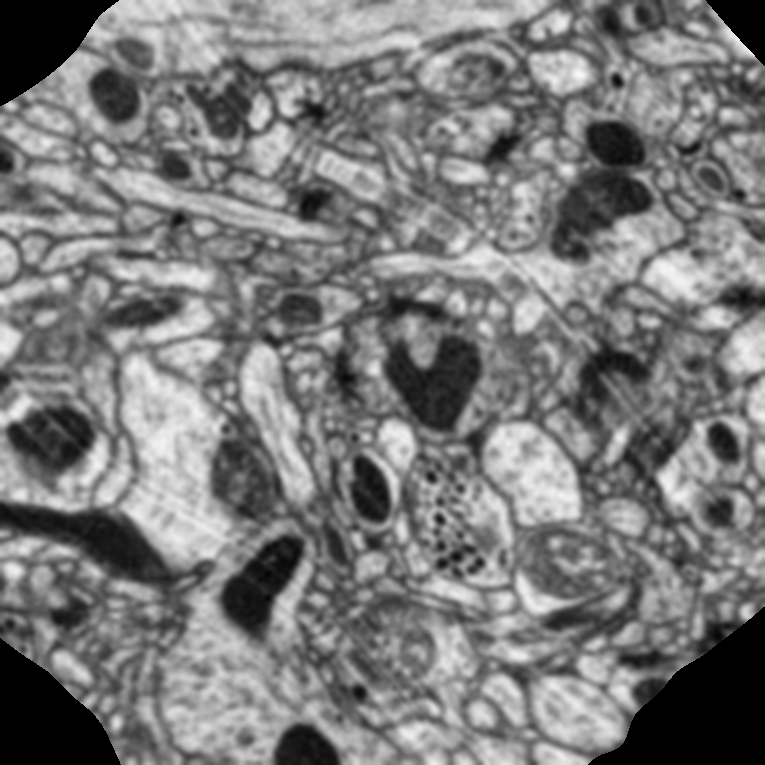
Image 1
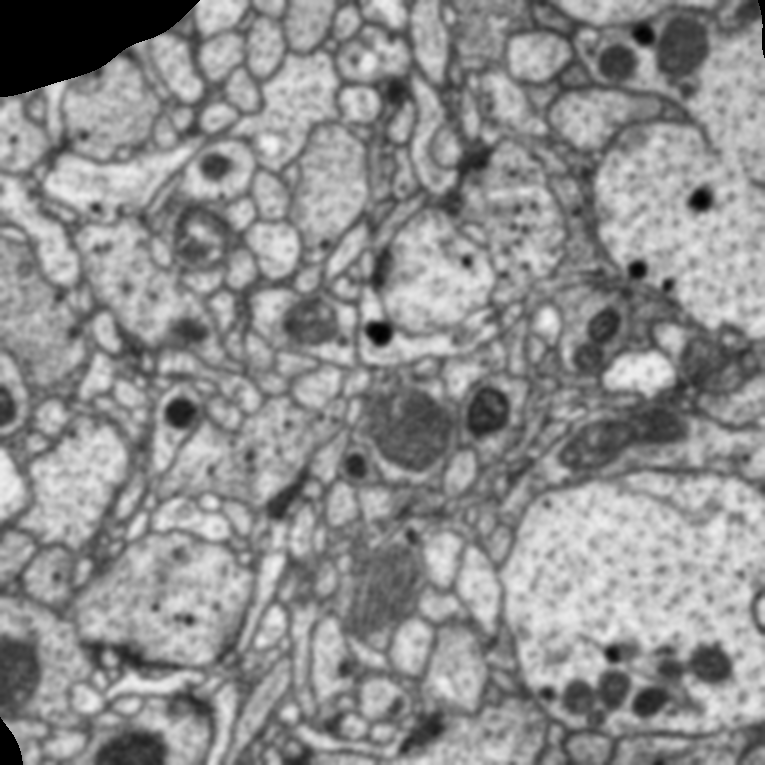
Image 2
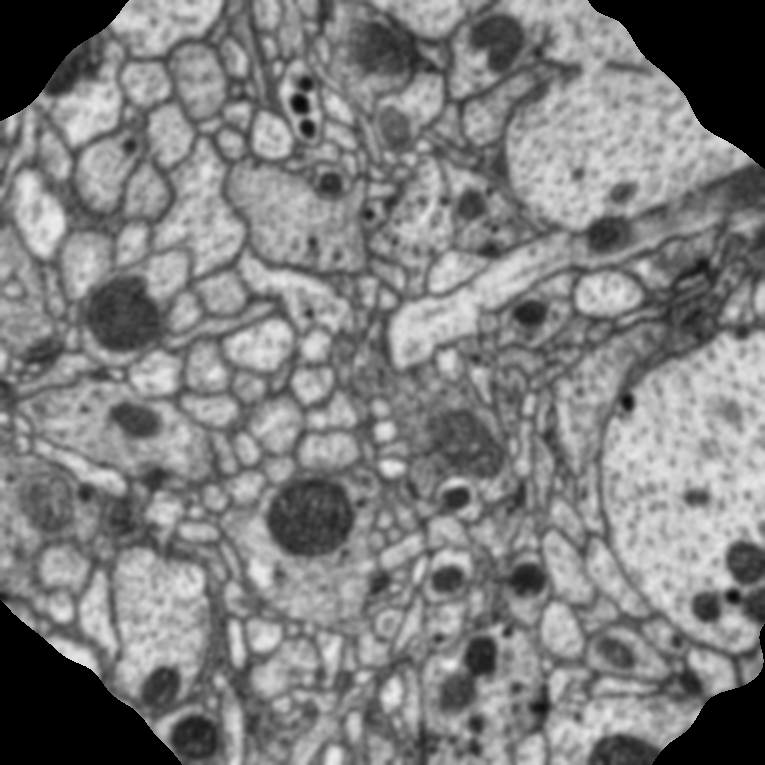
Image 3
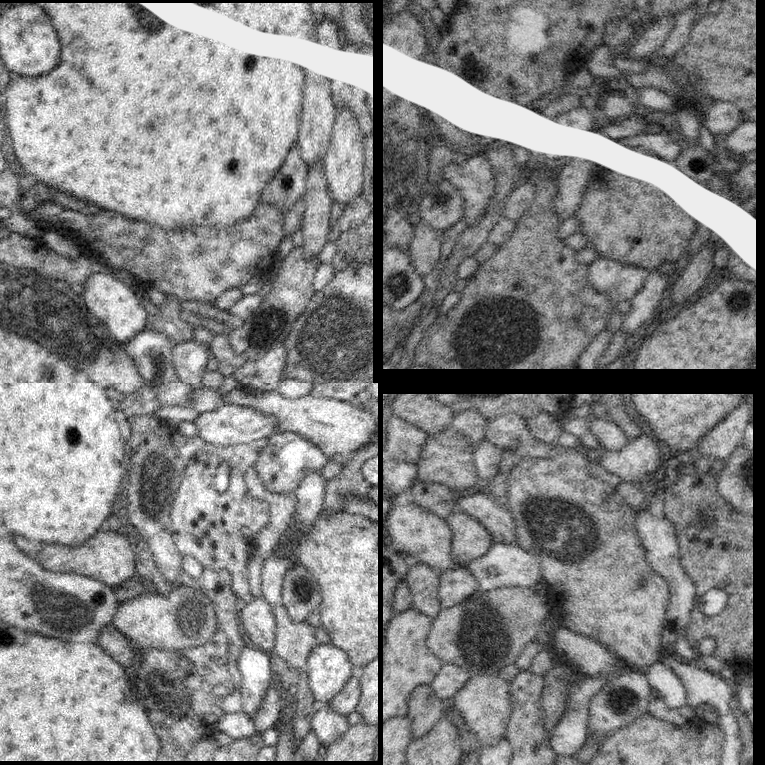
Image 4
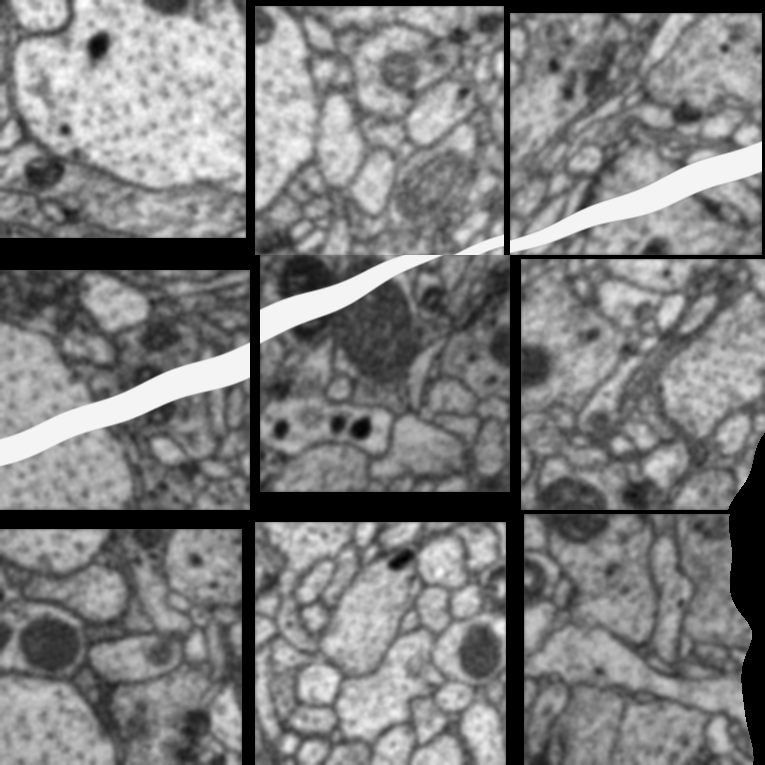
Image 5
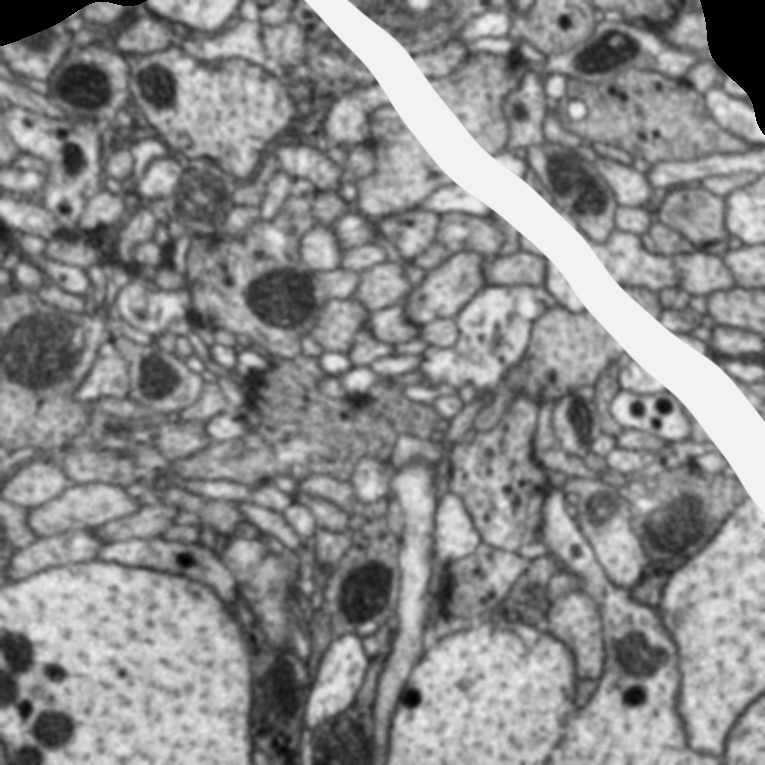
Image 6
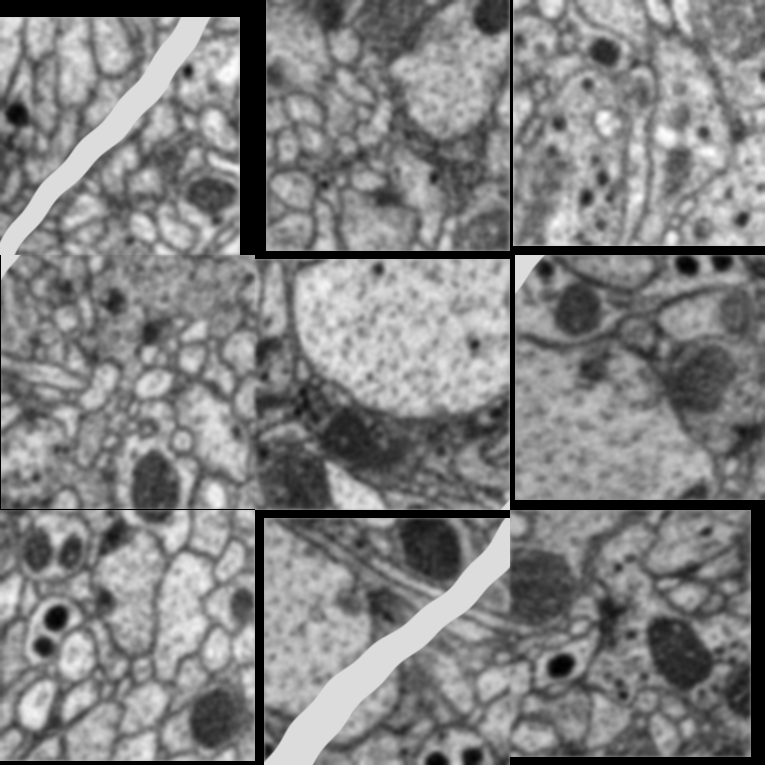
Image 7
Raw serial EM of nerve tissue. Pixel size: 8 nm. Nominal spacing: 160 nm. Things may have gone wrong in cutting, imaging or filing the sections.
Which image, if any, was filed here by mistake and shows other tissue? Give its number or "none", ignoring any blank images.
1

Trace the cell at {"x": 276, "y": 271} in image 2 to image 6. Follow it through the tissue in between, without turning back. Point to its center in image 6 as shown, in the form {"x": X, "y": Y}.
{"x": 447, "y": 288}

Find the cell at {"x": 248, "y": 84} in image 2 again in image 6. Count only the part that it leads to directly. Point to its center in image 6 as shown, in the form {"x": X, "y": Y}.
{"x": 661, "y": 238}

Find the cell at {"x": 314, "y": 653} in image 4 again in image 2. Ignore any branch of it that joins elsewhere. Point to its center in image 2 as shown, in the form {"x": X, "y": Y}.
{"x": 361, "y": 104}

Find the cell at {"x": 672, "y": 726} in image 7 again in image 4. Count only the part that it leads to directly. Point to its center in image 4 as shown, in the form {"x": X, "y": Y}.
{"x": 620, "y": 282}

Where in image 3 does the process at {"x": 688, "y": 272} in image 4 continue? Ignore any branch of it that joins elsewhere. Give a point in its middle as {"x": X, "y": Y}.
{"x": 233, "y": 750}

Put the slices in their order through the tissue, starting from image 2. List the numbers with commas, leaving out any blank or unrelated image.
2, 5, 4, 3, 6, 7

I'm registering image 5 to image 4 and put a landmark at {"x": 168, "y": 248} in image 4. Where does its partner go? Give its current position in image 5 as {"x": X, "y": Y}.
{"x": 168, "y": 195}

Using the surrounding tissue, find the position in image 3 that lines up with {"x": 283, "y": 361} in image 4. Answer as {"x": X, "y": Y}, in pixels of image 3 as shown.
{"x": 464, "y": 377}

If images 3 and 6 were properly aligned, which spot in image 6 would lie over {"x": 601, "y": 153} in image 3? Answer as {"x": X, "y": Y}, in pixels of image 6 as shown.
{"x": 485, "y": 702}

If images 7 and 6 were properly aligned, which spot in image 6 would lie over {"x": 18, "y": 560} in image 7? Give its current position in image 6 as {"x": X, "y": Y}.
{"x": 587, "y": 465}

